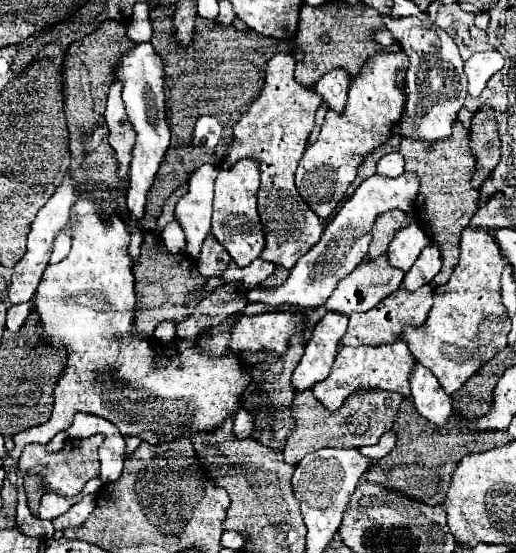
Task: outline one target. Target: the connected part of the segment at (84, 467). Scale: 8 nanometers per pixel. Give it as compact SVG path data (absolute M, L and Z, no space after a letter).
M93 435L87 439L67 439L65 447L59 453L47 453L45 445L27 445L25 451L19 457L19 469L37 473L41 481L47 485L47 491L57 491L65 497L73 497L81 493L83 485L99 477L99 459L97 459L97 449L103 443L105 435Z

